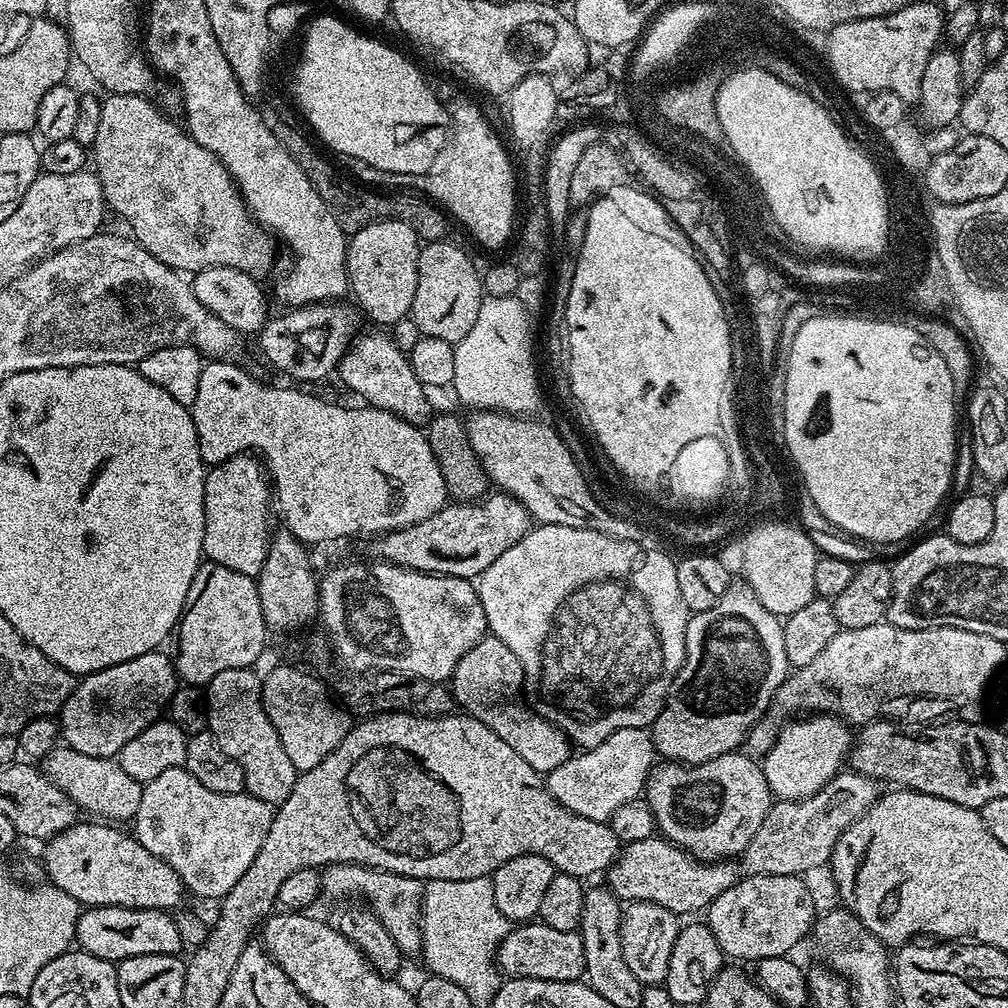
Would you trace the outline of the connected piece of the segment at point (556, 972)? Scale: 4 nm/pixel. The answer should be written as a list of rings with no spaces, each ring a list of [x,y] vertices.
[[[528,922],[509,933],[497,951],[495,963],[508,978],[529,976],[535,980],[576,982],[584,976],[584,937],[579,931],[554,930],[554,926],[542,922]]]

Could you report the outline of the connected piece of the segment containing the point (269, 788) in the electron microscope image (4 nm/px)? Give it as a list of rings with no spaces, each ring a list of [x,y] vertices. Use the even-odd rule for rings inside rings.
[[[239,668],[222,670],[222,674],[215,676],[206,685],[206,692],[208,692],[208,700],[206,696],[206,728],[213,739],[216,740],[222,754],[236,765],[239,779],[241,781],[244,779],[243,791],[264,804],[279,806],[290,794],[290,790],[294,790],[294,782],[298,773],[294,762],[290,762],[290,754],[286,754],[279,738],[272,731],[272,726],[268,722],[268,717],[264,714],[263,707],[252,708],[251,702],[248,701],[248,692],[244,689],[244,680],[240,676],[243,675]]]

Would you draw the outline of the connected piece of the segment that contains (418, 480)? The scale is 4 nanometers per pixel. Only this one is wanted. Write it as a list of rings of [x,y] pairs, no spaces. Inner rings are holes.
[[[216,360],[204,364],[202,403],[194,412],[196,427],[202,430],[202,459],[205,465],[211,466],[221,464],[224,460],[247,453],[249,450],[255,450],[257,453],[264,452],[263,459],[266,461],[275,495],[276,492],[280,495],[280,508],[284,511],[283,527],[305,545],[320,544],[323,540],[340,540],[343,536],[364,536],[367,532],[387,534],[397,528],[406,528],[409,524],[428,520],[434,514],[438,514],[442,506],[449,503],[450,497],[446,490],[446,482],[442,482],[442,472],[438,470],[438,462],[434,458],[432,447],[428,444],[428,437],[417,425],[410,424],[400,416],[381,408],[371,406],[348,408],[332,404],[306,392],[294,392],[290,388],[263,388],[254,377],[247,376],[242,369],[235,368],[230,363]]]

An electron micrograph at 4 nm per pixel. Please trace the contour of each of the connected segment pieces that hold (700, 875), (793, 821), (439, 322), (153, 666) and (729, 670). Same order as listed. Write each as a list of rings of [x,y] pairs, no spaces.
[[[663,838],[629,840],[606,873],[607,887],[621,901],[648,901],[664,906],[677,914],[703,913],[722,893],[735,888],[738,883],[732,862],[708,863],[689,856],[682,848]]]
[[[859,774],[837,775],[822,790],[805,800],[777,799],[758,834],[742,853],[745,873],[753,876],[800,876],[829,863],[838,838],[878,799],[877,781]]]
[[[434,240],[425,243],[420,249],[418,258],[418,286],[414,290],[414,302],[410,318],[418,326],[421,337],[440,338],[444,342],[457,345],[474,330],[474,322],[478,322],[480,301],[485,299],[486,293],[482,287],[482,276],[472,265],[472,260],[459,248],[448,240]]]
[[[160,650],[147,652],[118,666],[110,666],[106,670],[91,672],[83,677],[79,681],[80,685],[77,683],[60,705],[58,732],[63,743],[82,754],[115,757],[122,746],[149,723],[148,692],[144,689],[144,676],[160,676],[160,696],[164,702],[172,697],[178,687],[173,661],[169,657],[167,660],[162,653]]]
[[[747,582],[729,583],[728,589],[722,594],[722,598],[718,598],[718,602],[714,606],[710,606],[710,610],[698,612],[688,617],[688,625],[686,626],[686,634],[684,635],[684,664],[676,671],[676,677],[672,679],[672,687],[668,693],[668,699],[664,708],[660,711],[660,717],[656,719],[656,723],[651,725],[652,742],[657,753],[664,755],[663,759],[668,762],[683,762],[689,766],[694,764],[705,764],[708,760],[713,760],[716,756],[721,756],[727,752],[733,751],[737,747],[736,744],[747,737],[753,724],[761,719],[760,716],[768,707],[773,707],[776,699],[776,691],[780,685],[788,679],[790,669],[788,667],[788,659],[786,652],[782,646],[782,634],[784,629],[781,621],[771,612],[766,610],[766,606],[762,606],[760,599],[754,594],[754,590]]]

